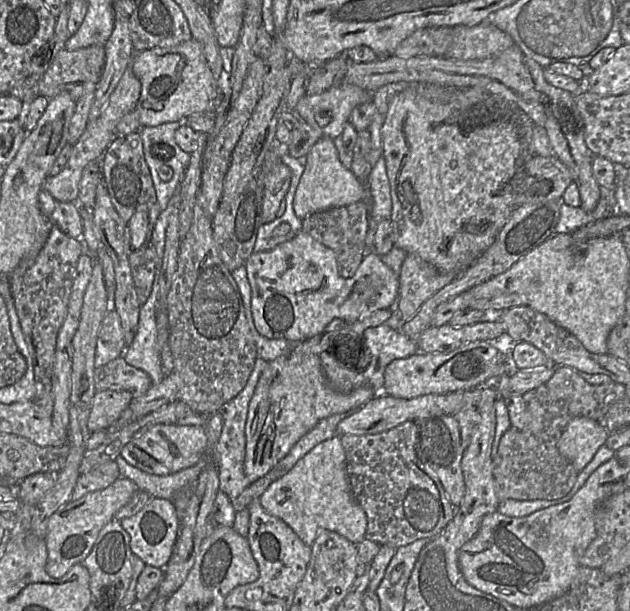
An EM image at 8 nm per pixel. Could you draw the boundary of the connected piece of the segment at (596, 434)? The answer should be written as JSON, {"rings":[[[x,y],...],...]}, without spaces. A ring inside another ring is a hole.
{"rings":[[[576,417],[563,430],[558,449],[579,473],[591,462],[599,448],[606,444],[609,434],[600,421]]]}

